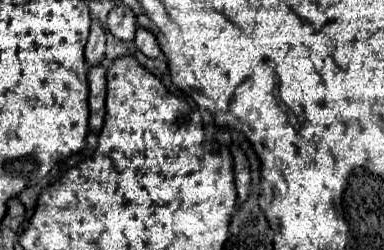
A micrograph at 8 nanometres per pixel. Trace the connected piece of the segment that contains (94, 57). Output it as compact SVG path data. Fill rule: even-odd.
M91 24L91 34L89 34L89 40L87 40L87 48L85 48L85 60L91 66L95 64L101 64L103 60L103 54L105 54L105 34L103 34L103 28L101 24Z

